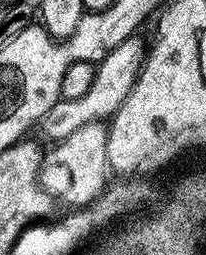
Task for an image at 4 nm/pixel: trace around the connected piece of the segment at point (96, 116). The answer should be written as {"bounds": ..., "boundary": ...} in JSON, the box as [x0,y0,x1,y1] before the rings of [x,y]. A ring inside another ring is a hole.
{"bounds":[39,34,147,142],"boundary":[[[137,34],[130,36],[120,46],[115,47],[96,65],[93,84],[89,86],[89,90],[79,99],[60,99],[40,121],[39,130],[51,138],[51,141],[58,142],[83,125],[98,123],[113,116],[121,102],[128,97],[146,60],[147,44],[140,38]]]}

